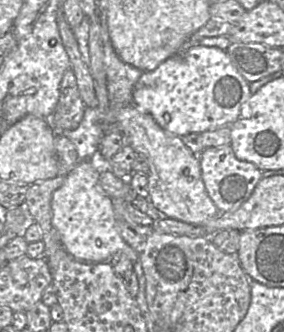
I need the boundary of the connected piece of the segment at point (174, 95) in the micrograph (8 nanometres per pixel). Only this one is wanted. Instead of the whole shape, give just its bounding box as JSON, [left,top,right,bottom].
[133,45,251,136]

